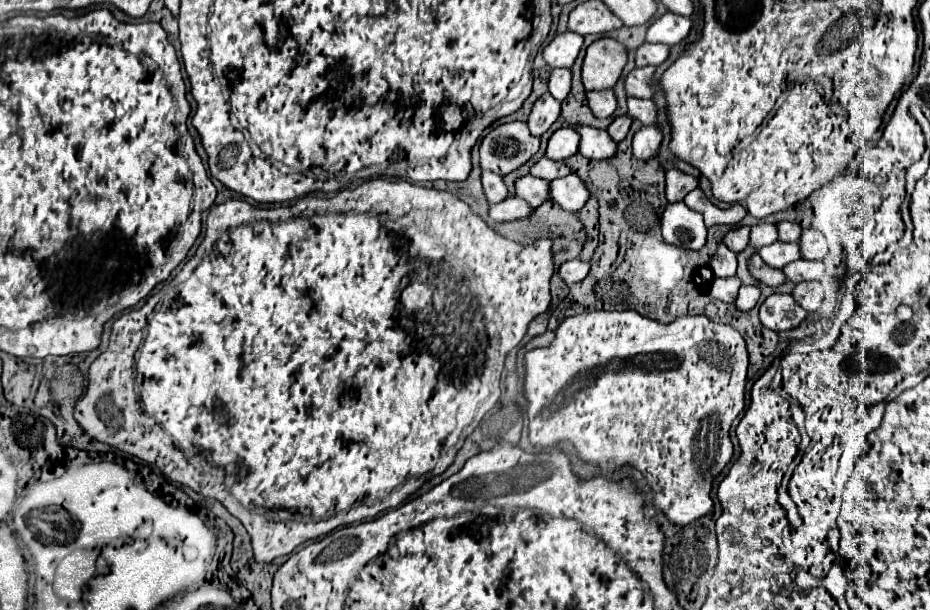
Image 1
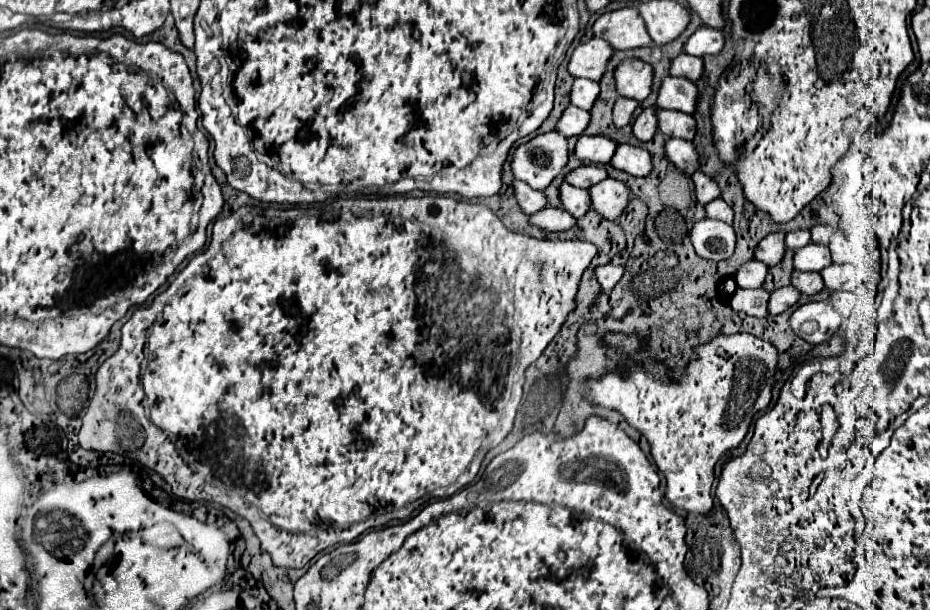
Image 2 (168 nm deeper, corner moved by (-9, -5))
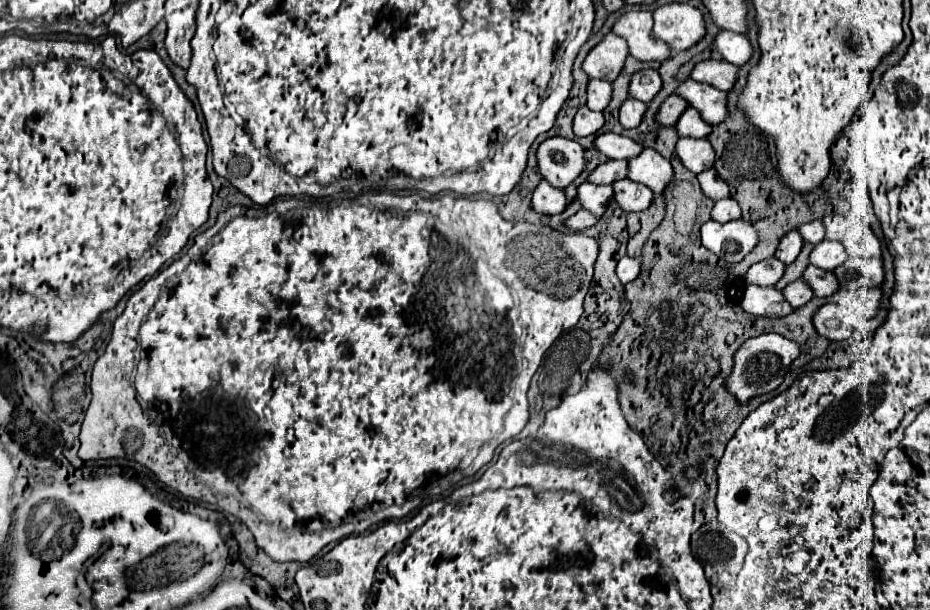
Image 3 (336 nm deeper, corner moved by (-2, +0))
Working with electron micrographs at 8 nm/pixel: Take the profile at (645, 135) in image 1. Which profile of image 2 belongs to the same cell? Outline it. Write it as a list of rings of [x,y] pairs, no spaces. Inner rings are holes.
[[[665,138],[663,144],[663,152],[665,158],[669,158],[671,164],[677,166],[677,170],[685,172],[685,174],[693,174],[697,170],[697,152],[693,148],[691,142],[687,140],[677,140],[677,138]]]

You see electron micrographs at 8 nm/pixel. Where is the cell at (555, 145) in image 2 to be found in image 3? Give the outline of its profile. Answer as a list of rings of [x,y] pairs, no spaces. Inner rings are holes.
[[[552,137],[538,149],[538,167],[552,187],[566,189],[586,167],[584,147],[578,141]]]

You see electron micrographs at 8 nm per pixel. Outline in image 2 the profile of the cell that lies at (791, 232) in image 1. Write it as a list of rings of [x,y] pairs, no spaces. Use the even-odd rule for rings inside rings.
[[[813,226],[811,228],[811,242],[815,242],[815,244],[825,244],[825,242],[829,242],[829,236],[833,234],[833,228],[831,226]]]

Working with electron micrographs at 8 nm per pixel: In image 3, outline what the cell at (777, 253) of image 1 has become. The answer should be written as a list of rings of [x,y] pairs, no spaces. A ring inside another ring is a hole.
[[[822,241],[814,247],[814,251],[810,255],[810,263],[820,269],[826,269],[826,271],[834,271],[846,259],[848,259],[848,253],[842,247],[842,243],[838,243],[838,241]]]

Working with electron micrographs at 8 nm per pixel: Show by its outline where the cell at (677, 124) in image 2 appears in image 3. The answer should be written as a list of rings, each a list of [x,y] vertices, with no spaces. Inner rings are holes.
[[[686,109],[676,123],[676,131],[680,137],[708,137],[712,125],[702,121],[696,109]]]

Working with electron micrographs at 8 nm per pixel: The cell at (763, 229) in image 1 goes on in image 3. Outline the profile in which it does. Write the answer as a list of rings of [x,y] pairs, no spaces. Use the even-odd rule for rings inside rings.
[[[812,221],[812,223],[804,225],[800,229],[800,233],[804,235],[804,241],[806,243],[812,243],[812,245],[816,245],[818,241],[824,241],[826,239],[826,229],[824,229],[822,221]]]

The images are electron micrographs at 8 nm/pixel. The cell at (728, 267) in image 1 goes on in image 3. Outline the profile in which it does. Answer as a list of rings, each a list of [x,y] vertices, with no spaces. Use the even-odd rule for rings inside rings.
[[[778,259],[760,261],[748,269],[746,281],[754,285],[762,285],[762,287],[774,287],[782,279],[784,271],[786,271],[786,265]]]

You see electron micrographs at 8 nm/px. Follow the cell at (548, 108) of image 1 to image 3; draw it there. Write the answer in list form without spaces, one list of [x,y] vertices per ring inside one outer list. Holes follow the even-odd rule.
[[[588,107],[578,109],[576,117],[574,117],[574,133],[576,137],[588,137],[588,135],[596,135],[602,125],[604,125],[604,115],[602,113],[594,113]]]

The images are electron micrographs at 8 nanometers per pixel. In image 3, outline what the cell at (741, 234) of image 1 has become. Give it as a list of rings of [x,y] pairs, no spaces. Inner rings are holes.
[[[790,231],[788,235],[784,235],[780,239],[780,245],[778,245],[778,251],[776,251],[776,259],[784,261],[786,265],[794,263],[794,259],[798,257],[798,253],[802,251],[802,235],[798,231]]]

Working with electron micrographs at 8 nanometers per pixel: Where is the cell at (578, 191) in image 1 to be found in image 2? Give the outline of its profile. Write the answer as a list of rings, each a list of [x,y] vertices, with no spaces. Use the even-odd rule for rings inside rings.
[[[605,178],[589,188],[589,198],[591,198],[591,208],[599,216],[603,216],[607,220],[615,220],[627,204],[629,190],[625,188],[623,182]]]

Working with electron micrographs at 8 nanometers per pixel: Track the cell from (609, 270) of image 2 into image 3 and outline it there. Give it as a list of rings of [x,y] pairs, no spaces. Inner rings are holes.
[[[622,257],[620,261],[618,261],[618,267],[616,267],[616,275],[618,275],[618,279],[620,281],[624,281],[624,283],[630,283],[630,281],[634,281],[638,275],[640,275],[640,269],[642,269],[642,263],[638,261],[638,259],[634,259],[634,257]]]

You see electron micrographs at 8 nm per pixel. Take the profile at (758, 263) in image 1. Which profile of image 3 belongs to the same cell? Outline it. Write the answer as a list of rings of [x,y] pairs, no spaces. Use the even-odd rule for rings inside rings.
[[[810,265],[804,271],[804,279],[810,283],[816,297],[830,297],[838,291],[838,279],[832,271],[824,271],[824,269],[818,269],[818,267]]]

